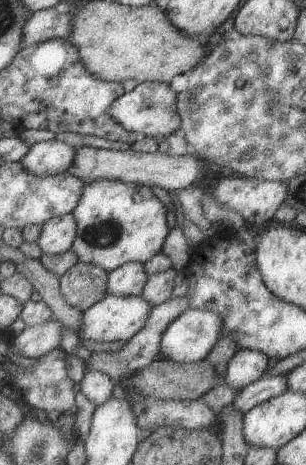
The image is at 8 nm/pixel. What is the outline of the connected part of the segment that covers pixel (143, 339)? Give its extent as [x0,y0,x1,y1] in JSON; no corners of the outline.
[85,294,189,382]

